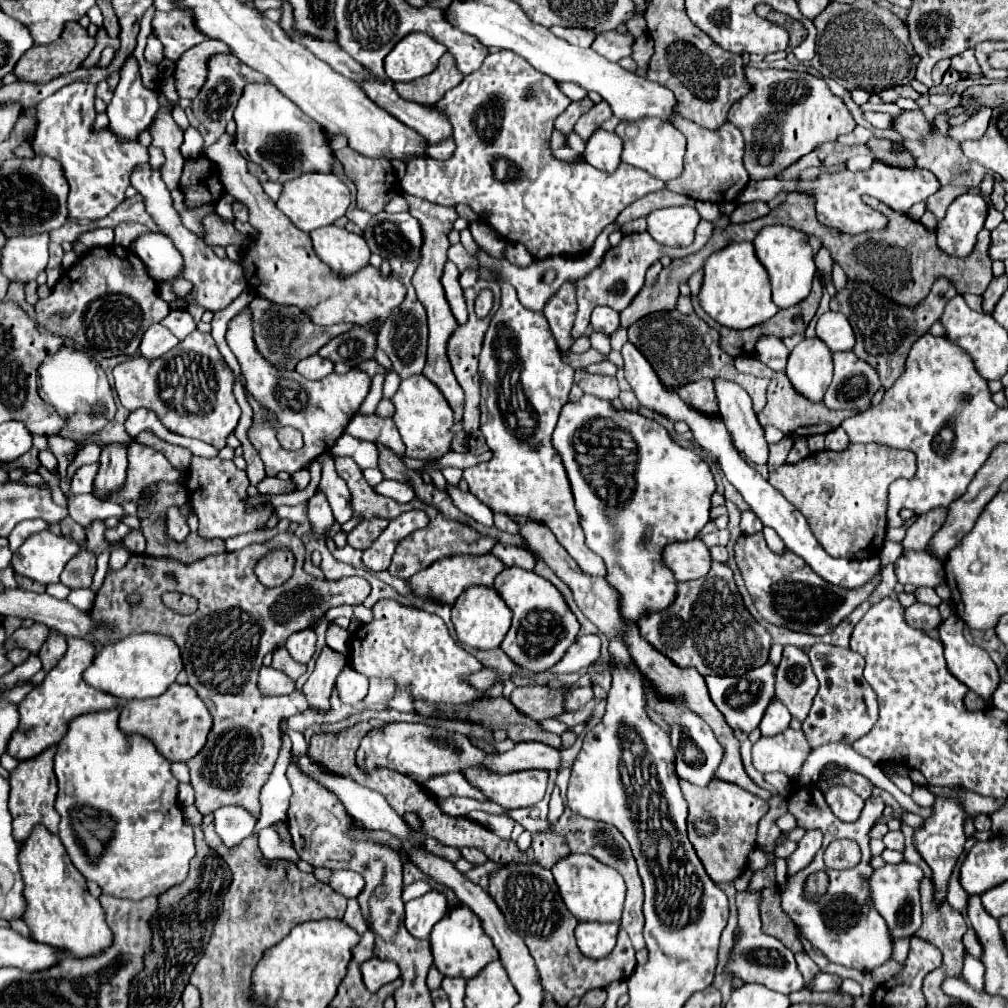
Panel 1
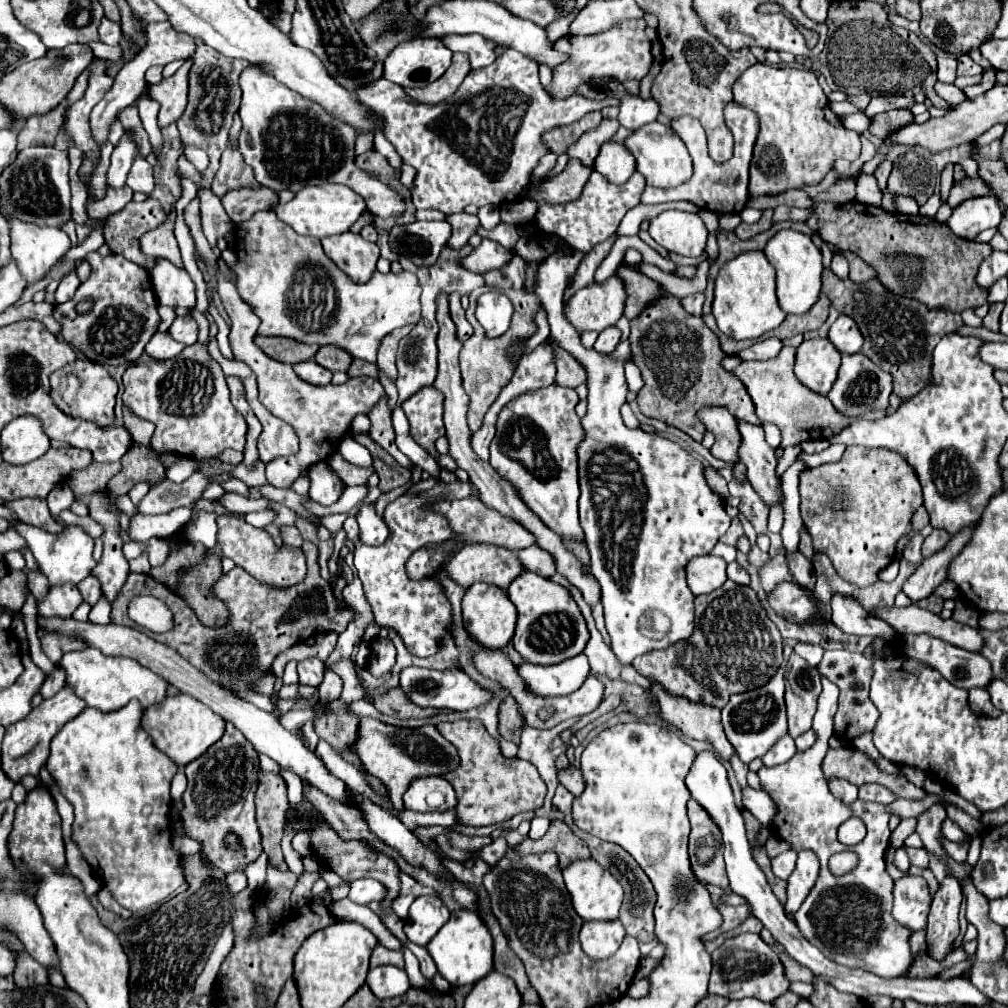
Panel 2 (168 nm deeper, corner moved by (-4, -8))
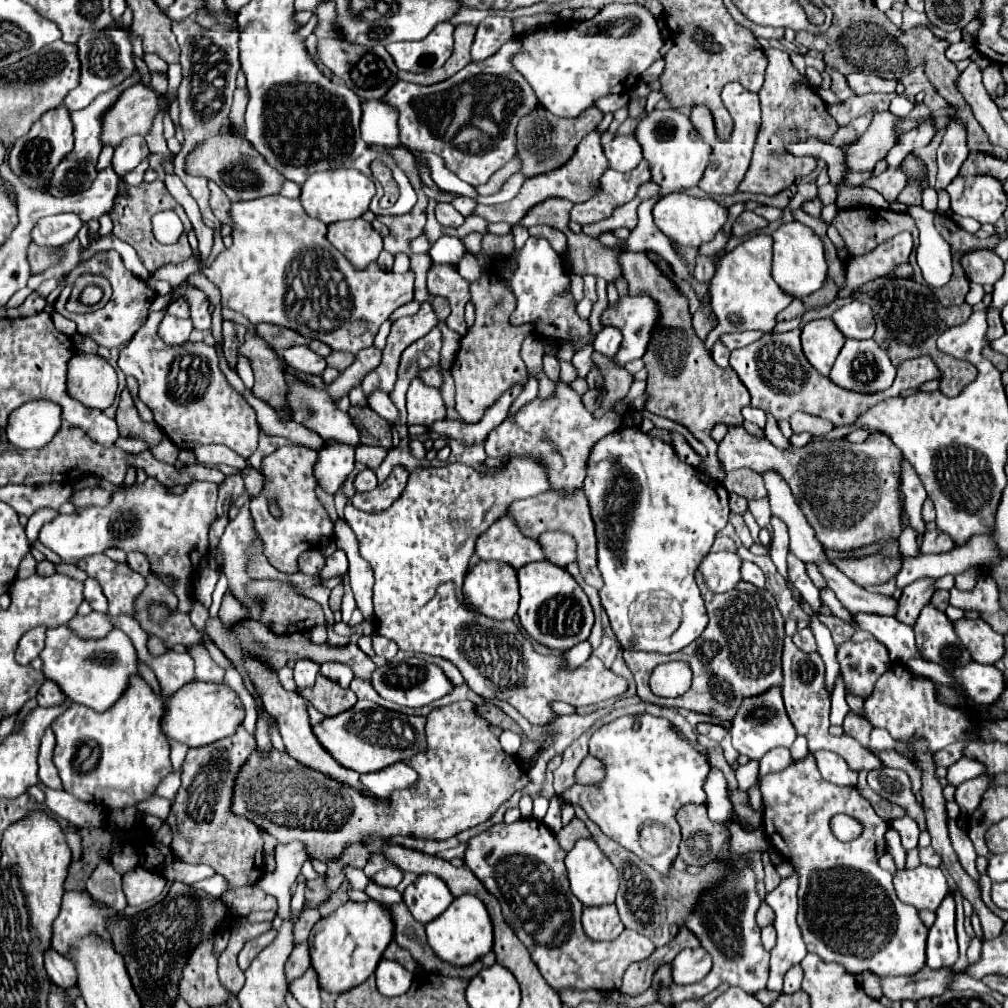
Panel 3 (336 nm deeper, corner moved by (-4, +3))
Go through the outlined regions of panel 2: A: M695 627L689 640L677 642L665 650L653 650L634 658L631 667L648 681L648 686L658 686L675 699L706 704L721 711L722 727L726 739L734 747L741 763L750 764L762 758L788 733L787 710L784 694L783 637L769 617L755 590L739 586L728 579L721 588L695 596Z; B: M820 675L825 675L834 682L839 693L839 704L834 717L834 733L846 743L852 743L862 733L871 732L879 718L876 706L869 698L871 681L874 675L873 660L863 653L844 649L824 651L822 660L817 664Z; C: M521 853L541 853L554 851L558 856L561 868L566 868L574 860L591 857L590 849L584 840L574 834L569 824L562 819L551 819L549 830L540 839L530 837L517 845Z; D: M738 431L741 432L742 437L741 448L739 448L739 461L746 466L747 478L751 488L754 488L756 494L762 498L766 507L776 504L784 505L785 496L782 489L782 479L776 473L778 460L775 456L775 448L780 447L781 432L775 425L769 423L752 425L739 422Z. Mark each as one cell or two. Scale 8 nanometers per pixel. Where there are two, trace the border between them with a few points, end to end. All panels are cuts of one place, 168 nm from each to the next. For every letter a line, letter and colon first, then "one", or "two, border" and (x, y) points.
A: two, border (781, 666), (765, 684), (753, 690), (733, 694), (721, 711)
B: one
C: one
D: two, border (761, 425), (765, 441), (774, 449)

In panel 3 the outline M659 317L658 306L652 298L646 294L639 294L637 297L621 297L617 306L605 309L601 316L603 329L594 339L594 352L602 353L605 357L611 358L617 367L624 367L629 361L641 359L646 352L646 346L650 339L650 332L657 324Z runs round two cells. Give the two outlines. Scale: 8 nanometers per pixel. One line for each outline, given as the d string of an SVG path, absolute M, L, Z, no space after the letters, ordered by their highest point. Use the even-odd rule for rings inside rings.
M646 294L621 297L617 306L605 309L601 316L602 326L615 326L623 335L620 348L613 355L613 364L624 367L629 361L643 357L658 317L656 302Z
M615 326L603 327L594 339L594 352L602 353L605 357L613 358L623 341L622 332Z

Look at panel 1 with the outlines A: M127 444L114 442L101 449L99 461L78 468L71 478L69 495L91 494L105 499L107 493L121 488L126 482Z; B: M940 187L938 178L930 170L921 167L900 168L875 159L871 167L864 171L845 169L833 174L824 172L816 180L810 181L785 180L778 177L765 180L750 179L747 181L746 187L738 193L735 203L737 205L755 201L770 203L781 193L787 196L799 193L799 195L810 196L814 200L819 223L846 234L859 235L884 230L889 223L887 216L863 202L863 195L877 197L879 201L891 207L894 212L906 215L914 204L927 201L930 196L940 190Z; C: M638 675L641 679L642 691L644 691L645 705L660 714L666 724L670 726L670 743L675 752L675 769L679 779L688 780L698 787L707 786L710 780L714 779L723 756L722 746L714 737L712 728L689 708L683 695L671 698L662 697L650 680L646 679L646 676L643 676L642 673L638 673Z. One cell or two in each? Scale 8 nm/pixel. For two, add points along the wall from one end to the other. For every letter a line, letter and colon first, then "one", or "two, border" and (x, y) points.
A: two, border (99, 461), (99, 467), (92, 482), (92, 492)
B: one
C: one

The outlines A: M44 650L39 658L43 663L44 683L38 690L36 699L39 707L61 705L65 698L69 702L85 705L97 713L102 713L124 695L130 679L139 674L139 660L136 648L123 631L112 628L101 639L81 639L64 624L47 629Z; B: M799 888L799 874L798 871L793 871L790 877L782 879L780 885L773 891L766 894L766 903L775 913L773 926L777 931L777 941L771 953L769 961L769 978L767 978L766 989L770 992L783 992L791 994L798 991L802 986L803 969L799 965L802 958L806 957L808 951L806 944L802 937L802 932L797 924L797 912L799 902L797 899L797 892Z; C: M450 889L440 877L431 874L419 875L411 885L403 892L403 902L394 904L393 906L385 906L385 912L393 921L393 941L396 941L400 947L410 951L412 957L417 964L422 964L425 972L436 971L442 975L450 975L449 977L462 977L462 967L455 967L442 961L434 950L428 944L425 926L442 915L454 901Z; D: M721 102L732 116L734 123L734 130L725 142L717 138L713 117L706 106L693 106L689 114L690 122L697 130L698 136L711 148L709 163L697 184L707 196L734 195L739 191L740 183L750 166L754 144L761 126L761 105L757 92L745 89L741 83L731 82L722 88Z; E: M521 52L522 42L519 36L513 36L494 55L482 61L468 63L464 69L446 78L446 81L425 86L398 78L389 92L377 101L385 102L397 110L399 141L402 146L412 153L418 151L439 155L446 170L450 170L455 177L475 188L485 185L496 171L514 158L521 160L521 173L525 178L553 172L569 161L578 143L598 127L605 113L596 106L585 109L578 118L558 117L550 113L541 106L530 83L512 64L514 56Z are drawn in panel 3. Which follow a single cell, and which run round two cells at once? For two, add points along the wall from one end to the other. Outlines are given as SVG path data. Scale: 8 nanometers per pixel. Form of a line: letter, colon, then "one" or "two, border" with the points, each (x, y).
A: two, border (45, 678), (51, 679), (65, 697)
B: two, border (798, 964), (795, 964), (783, 977), (781, 991)
C: two, border (403, 901), (410, 914), (424, 926)
D: one
E: two, border (540, 106), (538, 105), (527, 113), (517, 123), (517, 157)

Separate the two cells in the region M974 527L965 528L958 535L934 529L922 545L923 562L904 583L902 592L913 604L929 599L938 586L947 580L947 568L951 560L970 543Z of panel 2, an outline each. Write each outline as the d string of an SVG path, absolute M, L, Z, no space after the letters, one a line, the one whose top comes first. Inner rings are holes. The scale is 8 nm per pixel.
M974 527L965 528L958 535L951 535L949 543L933 556L923 559L917 565L916 571L908 577L904 583L902 592L912 600L913 604L921 603L921 600L929 599L938 586L947 580L947 568L951 560L970 543Z
M934 529L931 532L922 545L921 553L923 559L929 558L929 556L933 556L936 552L944 549L945 546L948 545L951 535L946 531L942 531L939 529Z

